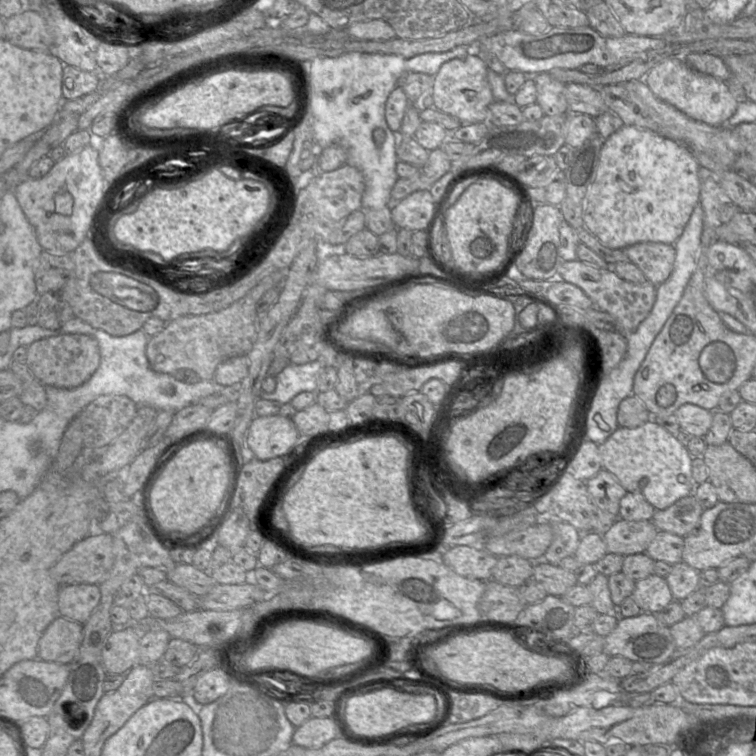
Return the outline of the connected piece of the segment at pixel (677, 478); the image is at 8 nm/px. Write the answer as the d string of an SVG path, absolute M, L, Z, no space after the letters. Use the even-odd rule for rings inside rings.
M653 419L635 428L619 426L599 445L599 455L602 469L612 473L627 492L641 493L656 510L668 508L695 488L693 457L687 447Z

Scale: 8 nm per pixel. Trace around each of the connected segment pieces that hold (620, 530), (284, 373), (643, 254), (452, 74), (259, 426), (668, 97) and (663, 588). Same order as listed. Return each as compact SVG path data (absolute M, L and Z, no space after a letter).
M618 517L602 536L607 553L627 556L645 553L646 548L657 533L658 529L651 520L628 521Z
M318 360L300 365L290 363L276 375L275 390L265 393L261 389L260 398L285 404L300 392L317 392L317 375L321 369L322 364Z
M641 242L622 250L627 259L641 269L647 281L654 285L666 281L674 269L676 251L673 245Z
M477 51L464 58L455 58L442 64L434 77L434 107L447 114L457 117L462 122L488 122L488 107L494 102L487 78L488 67Z
M279 414L255 416L246 432L246 444L259 460L284 456L298 442L292 419Z
M667 58L660 61L649 70L642 80L652 93L661 100L671 104L690 118L711 126L727 127L727 120L736 112L739 105L739 101L730 92L726 81L695 70L685 62L684 58Z
M655 574L636 581L631 597L647 613L657 613L674 600L666 579Z

